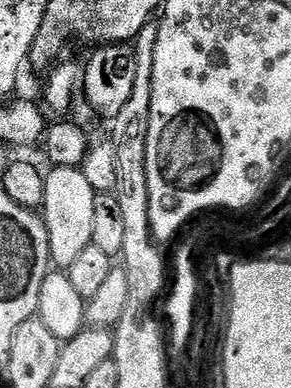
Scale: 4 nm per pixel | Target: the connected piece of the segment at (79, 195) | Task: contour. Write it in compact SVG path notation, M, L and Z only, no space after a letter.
M51 168L49 172L45 174L44 203L40 216L48 231L51 262L59 270L68 271L72 263L83 253L84 247L92 245L96 194L92 183L88 183L88 179L82 174L81 168Z

